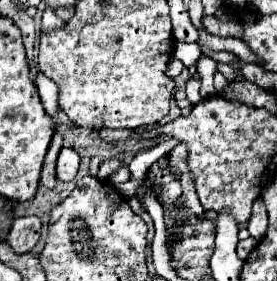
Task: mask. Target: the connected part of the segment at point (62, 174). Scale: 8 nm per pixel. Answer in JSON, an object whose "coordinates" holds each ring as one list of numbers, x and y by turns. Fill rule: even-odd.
{"coordinates":[[63,148,57,160,57,178,61,182,71,182,79,170,79,154,75,148]]}

